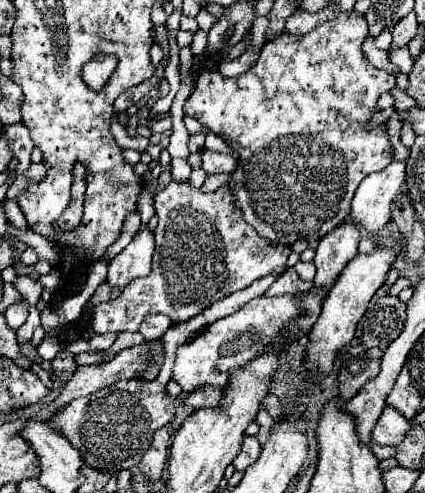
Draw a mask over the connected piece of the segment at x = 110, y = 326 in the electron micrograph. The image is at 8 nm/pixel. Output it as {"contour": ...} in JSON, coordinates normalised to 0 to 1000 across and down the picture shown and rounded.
{"contour":[[[402,367],[369,400],[365,428],[374,440],[365,465],[365,517],[360,517],[360,550],[336,566],[318,566],[271,611],[233,615],[219,627],[219,671],[224,675],[280,675],[280,671],[322,671],[327,655],[351,635],[384,635],[402,643],[407,655],[440,651],[473,631],[482,631],[496,615],[586,582],[600,566],[642,554],[675,550],[675,521],[685,513],[680,501],[661,501],[652,493],[633,493],[619,485],[591,456],[572,452],[562,424],[548,420],[553,408],[534,396],[534,375],[511,383],[506,391],[478,391],[473,383],[454,383],[449,375]]]}

